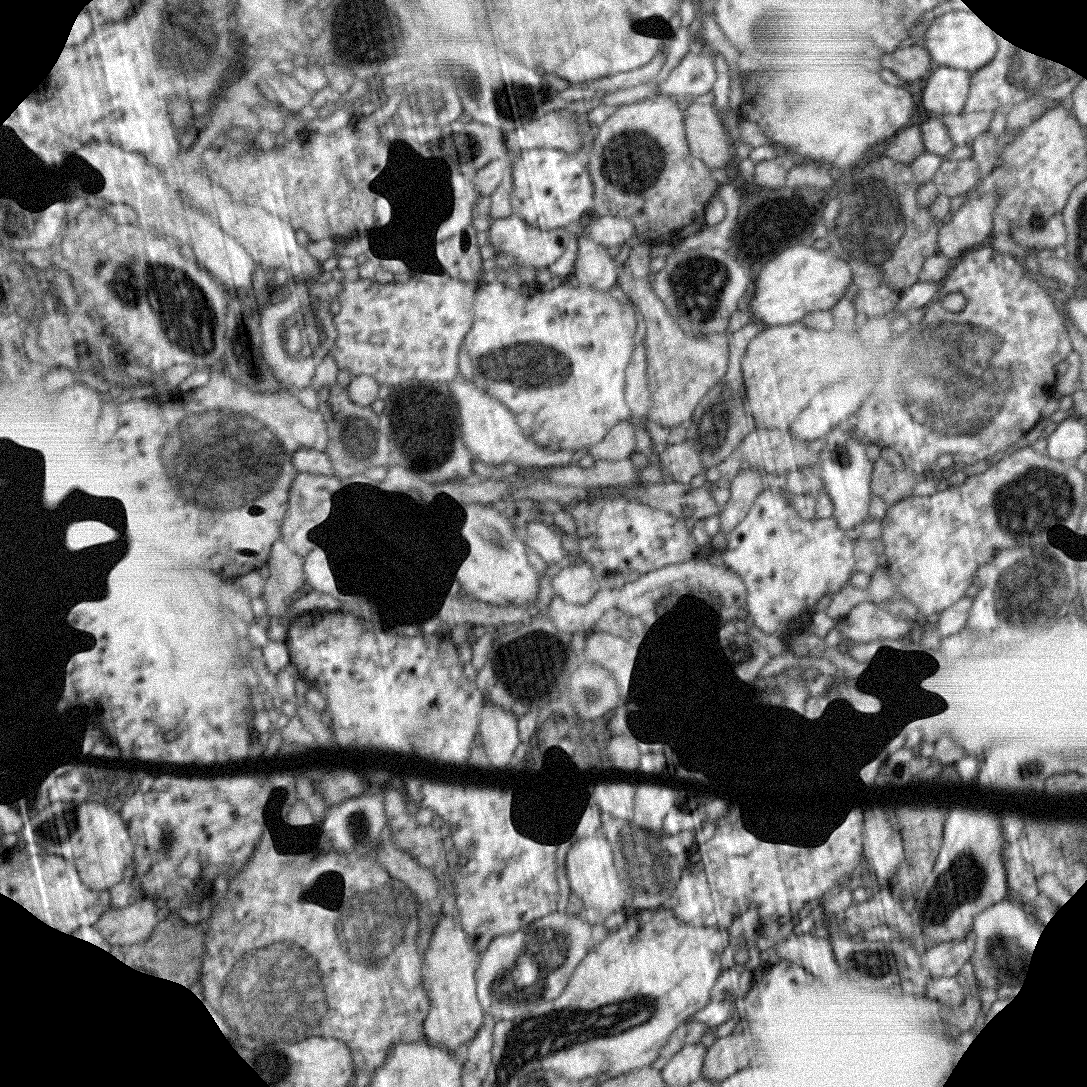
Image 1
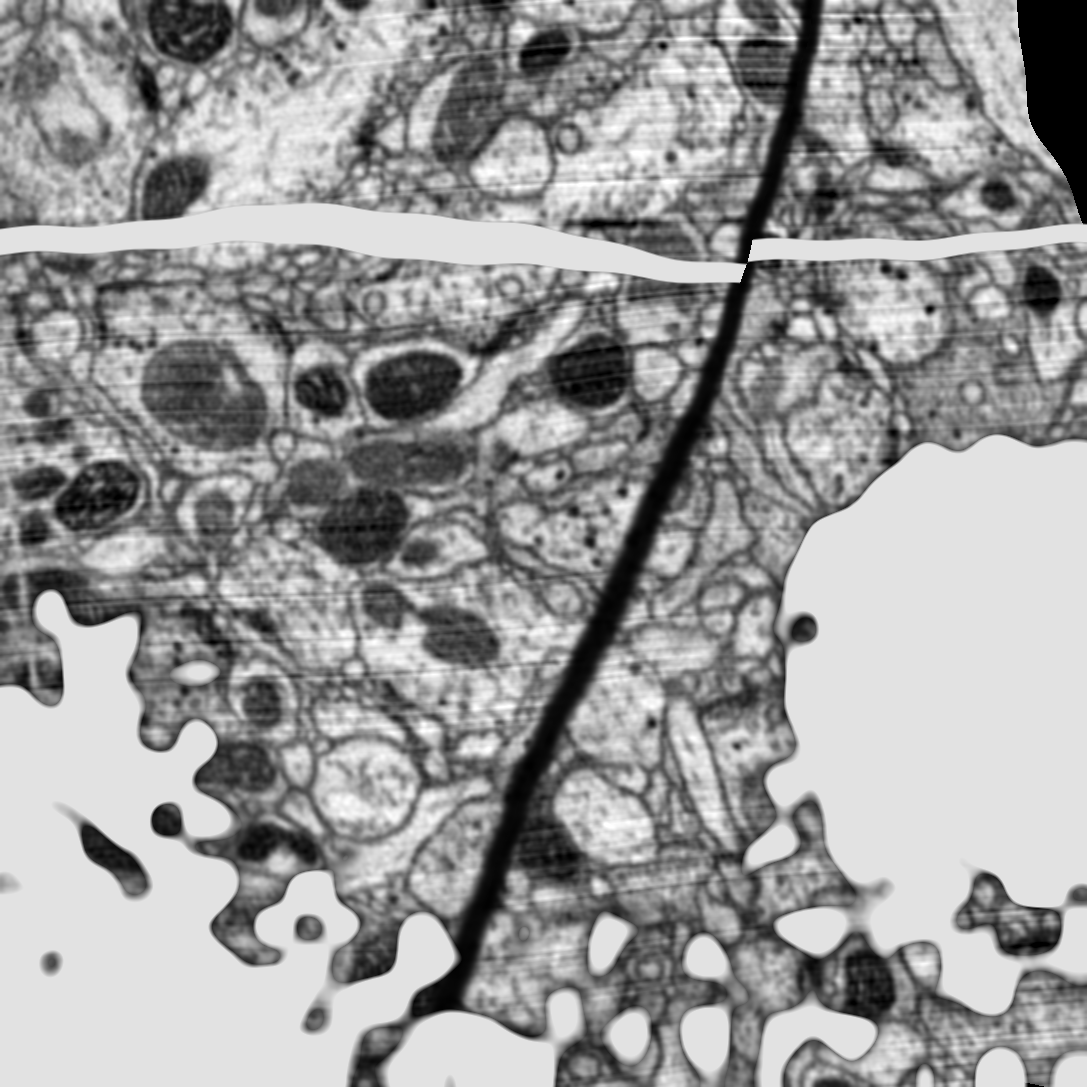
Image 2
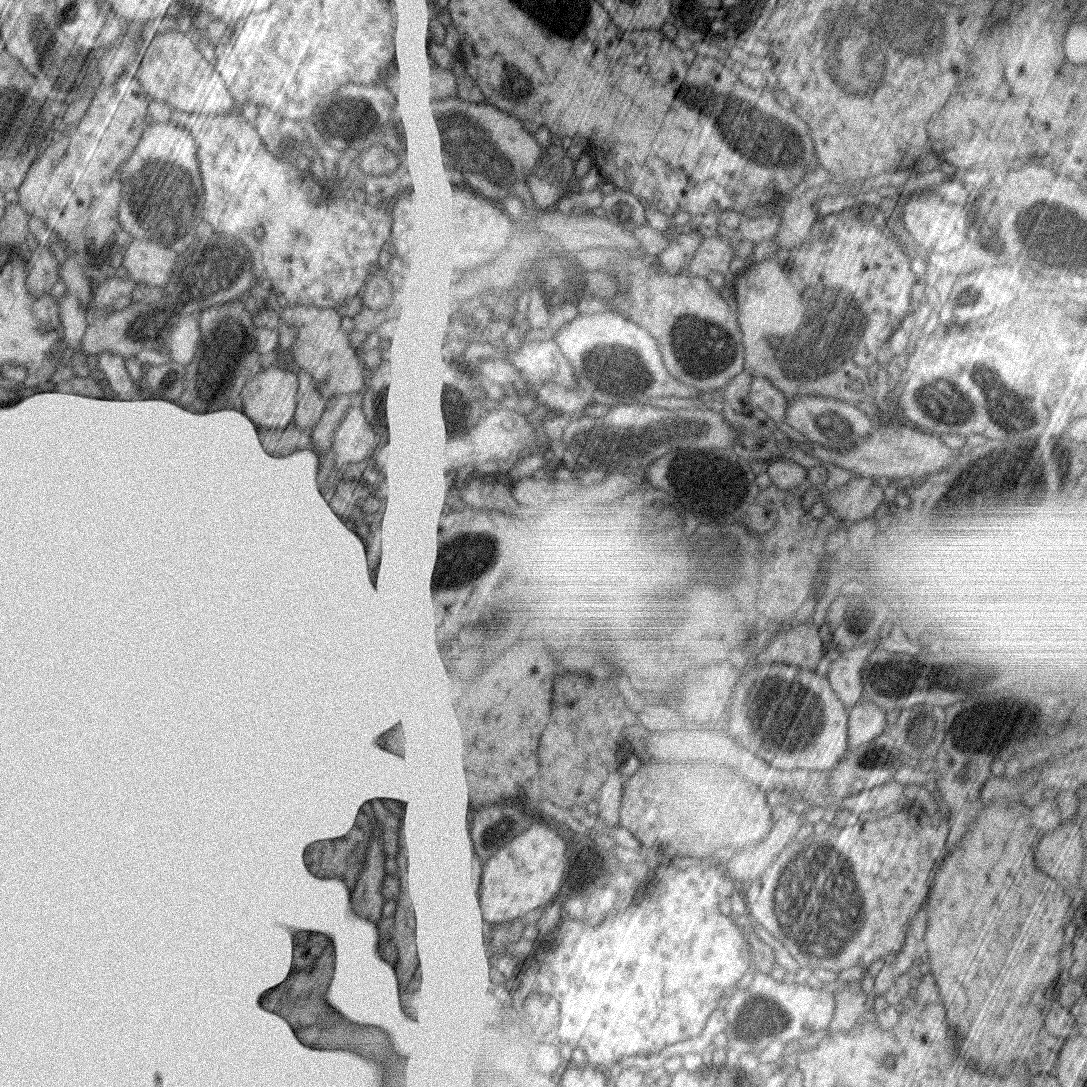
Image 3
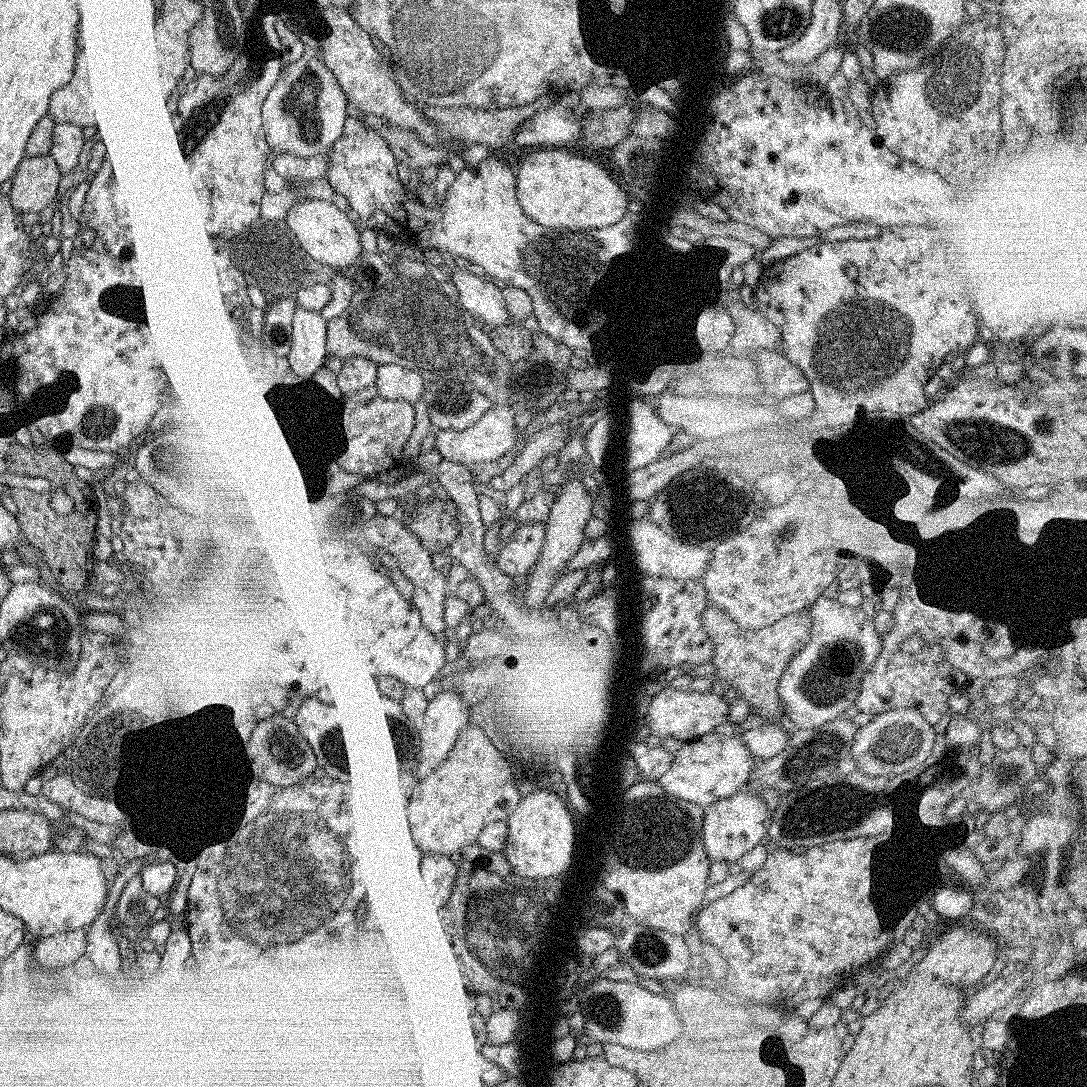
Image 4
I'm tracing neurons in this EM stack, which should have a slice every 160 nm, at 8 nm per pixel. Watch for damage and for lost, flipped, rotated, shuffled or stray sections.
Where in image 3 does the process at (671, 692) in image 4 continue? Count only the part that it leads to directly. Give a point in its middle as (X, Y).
(801, 645)

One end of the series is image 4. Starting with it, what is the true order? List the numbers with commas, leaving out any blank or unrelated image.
4, 1, 2, 3

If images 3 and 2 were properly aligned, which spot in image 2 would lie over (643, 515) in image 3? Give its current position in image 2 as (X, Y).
(446, 533)

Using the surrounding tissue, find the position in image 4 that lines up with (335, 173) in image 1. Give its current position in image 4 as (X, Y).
(939, 639)

